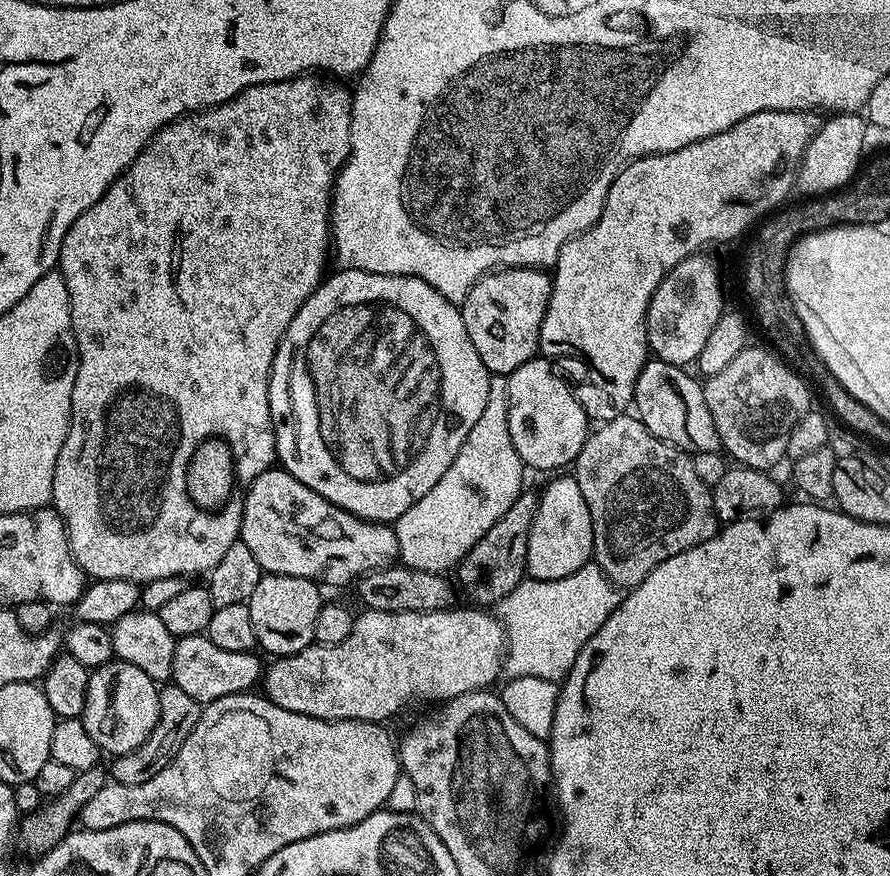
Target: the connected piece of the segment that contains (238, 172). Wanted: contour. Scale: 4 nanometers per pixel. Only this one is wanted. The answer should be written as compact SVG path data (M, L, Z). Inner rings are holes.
M305 74L305 75L302 75L302 76L295 76L295 77L294 77L294 78L293 78L293 79L292 79L292 80L279 80L279 81L278 81L278 82L274 82L274 83L273 83L273 84L255 84L255 85L254 85L254 86L250 86L250 87L249 87L249 88L247 88L247 89L246 89L246 90L242 90L242 91L241 91L241 92L239 92L239 93L238 93L238 95L237 95L237 96L235 96L235 97L234 97L234 98L230 98L230 99L229 99L229 100L227 100L227 101L226 101L226 102L222 102L222 103L221 103L221 104L218 104L218 105L216 105L216 107L215 107L215 108L206 108L206 109L203 109L203 110L201 110L201 111L199 111L199 112L193 112L193 113L191 113L191 114L185 114L185 115L183 115L183 116L181 116L181 117L180 117L180 119L178 119L178 120L174 120L174 121L172 121L172 123L171 123L171 124L168 124L168 125L167 125L167 126L166 126L166 127L165 127L165 128L162 128L162 129L160 129L160 131L159 131L159 132L157 132L157 133L156 133L156 135L155 135L155 136L153 136L153 138L152 138L152 140L151 140L151 142L149 142L149 144L148 144L148 145L147 145L147 146L146 146L146 147L145 147L145 148L143 148L143 149L142 149L142 151L141 151L141 152L140 152L140 153L139 153L139 154L138 154L138 158L134 158L134 162L133 162L133 163L132 163L132 164L131 164L131 165L130 165L130 167L129 167L129 168L127 168L127 170L125 170L125 172L123 172L123 174L121 174L121 175L120 175L120 176L119 176L119 178L118 178L118 179L116 179L116 181L114 181L114 183L113 183L113 184L112 184L112 185L111 185L111 186L109 186L109 187L108 187L108 189L107 189L107 190L106 190L106 194L105 194L105 195L104 195L104 196L103 196L103 197L102 197L102 198L98 198L98 202L94 202L94 206L90 206L90 210L86 210L86 211L85 211L85 212L83 212L83 213L82 213L82 215L80 215L80 216L79 216L79 217L78 217L78 218L77 218L77 219L76 219L76 221L75 221L75 222L74 222L74 226L70 226L70 230L66 230L66 238L65 238L65 239L64 239L64 241L63 241L63 242L62 242L62 250L61 250L61 251L60 251L60 263L59 263L59 265L58 265L58 271L59 271L59 273L60 273L60 277L62 277L62 278L63 278L63 280L64 280L64 281L65 281L65 282L66 282L66 290L67 290L67 291L68 291L68 293L69 293L69 294L70 294L70 322L71 322L71 323L72 323L72 329L73 329L73 330L74 330L74 338L75 338L75 339L76 339L76 349L77 349L77 350L78 350L78 374L77 374L77 375L76 375L76 377L75 377L75 378L74 378L74 394L73 394L73 395L72 395L72 425L71 425L71 426L70 426L70 430L69 430L69 431L68 431L68 433L67 433L67 434L66 434L66 442L62 442L62 450L58 450L58 462L57 462L57 463L56 463L56 465L55 465L55 466L54 466L54 490L53 490L53 491L52 491L52 503L51 503L51 507L53 507L53 508L55 508L55 510L56 510L56 513L57 513L57 514L59 514L59 516L60 516L60 517L62 517L62 518L63 518L63 520L64 520L64 529L66 529L66 530L67 530L67 532L68 532L68 548L69 548L69 550L70 550L70 551L72 551L72 556L73 556L73 557L74 557L74 558L75 558L75 559L76 559L76 561L77 561L77 562L78 562L78 566L79 566L79 567L80 567L80 569L82 569L82 571L84 571L84 574L85 574L85 577L88 577L88 578L91 578L91 579L92 579L92 580L93 580L93 581L98 581L98 580L133 580L133 581L134 581L134 582L135 582L135 583L136 583L136 584L139 584L139 585L141 585L141 586L143 586L143 585L145 585L145 584L149 584L149 583L150 583L150 582L154 582L154 581L155 581L155 580L161 580L161 579L162 579L162 578L170 578L170 577L171 577L171 576L187 576L187 577L189 577L189 578L195 578L195 576L196 576L196 575L198 575L198 574L199 574L199 572L204 572L204 573L203 573L203 574L208 574L208 573L211 573L211 570L212 570L212 568L213 568L213 567L214 567L214 566L218 566L218 562L222 562L222 554L226 554L226 550L230 550L230 546L231 546L231 545L232 545L232 543L234 543L234 542L235 542L235 540L239 540L239 539L240 539L240 527L241 527L241 526L242 526L242 510L243 510L243 509L244 509L244 495L245 495L245 494L246 494L246 493L248 493L248 488L249 488L249 486L250 486L250 485L251 485L251 484L252 484L252 483L253 483L253 482L254 482L254 478L258 478L258 474L262 474L262 473L263 473L263 472L264 472L264 471L266 471L266 469L267 469L267 468L271 468L271 467L273 467L273 464L274 464L274 461L275 461L275 460L276 460L276 432L275 432L275 431L274 431L274 430L273 430L273 428L272 428L272 415L271 415L271 414L270 414L270 394L269 394L269 393L268 393L268 387L269 387L269 386L270 386L270 370L271 370L271 369L272 369L272 363L273 363L273 362L274 362L274 354L275 354L275 353L276 353L276 351L277 351L277 350L278 350L278 346L279 346L279 345L280 345L280 339L282 339L282 337L284 337L284 335L285 335L285 334L286 334L286 330L287 330L287 329L288 329L288 327L289 327L289 326L290 326L290 322L291 322L291 321L292 321L292 319L293 319L293 318L294 318L294 314L298 314L298 310L299 310L299 309L300 309L300 307L301 307L301 306L302 306L302 302L306 302L306 298L310 298L310 294L314 294L314 290L315 290L315 289L316 289L316 288L317 288L317 287L318 287L318 286L319 286L319 285L320 285L320 281L321 281L321 280L323 280L323 279L325 279L325 276L326 276L326 271L325 271L325 272L324 272L324 267L326 267L326 266L327 266L327 264L328 264L328 260L329 260L329 264L330 264L330 209L331 209L331 207L332 207L332 190L333 190L333 187L334 187L334 185L335 185L335 182L336 182L336 175L338 175L338 173L340 173L340 168L341 168L341 166L343 166L343 164L344 164L344 163L345 163L345 162L346 162L346 158L347 158L347 157L348 157L348 151L349 151L349 150L350 150L350 126L351 126L351 125L352 125L352 92L351 92L351 91L349 91L349 89L347 89L347 90L346 90L346 89L344 89L344 88L343 88L343 86L342 86L342 85L340 85L340 84L343 84L343 83L340 83L340 82L333 82L333 81L332 81L332 80L331 80L331 79L328 79L328 78L321 78L321 77L320 77L320 76L319 76L319 75L316 75L316 74Z

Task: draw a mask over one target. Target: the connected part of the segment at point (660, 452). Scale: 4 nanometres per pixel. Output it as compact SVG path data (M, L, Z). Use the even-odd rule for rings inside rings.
M635 415L603 421L597 428L589 431L574 475L594 522L592 560L617 589L631 590L666 558L716 535L712 489L699 480L689 453L659 440Z

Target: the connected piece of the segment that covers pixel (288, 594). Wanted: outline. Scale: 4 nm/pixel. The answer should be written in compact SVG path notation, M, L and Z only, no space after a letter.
M290 574L261 575L254 594L246 601L250 610L250 622L254 622L257 645L269 652L269 657L289 656L306 650L314 643L314 622L322 603L321 585L314 580L298 578Z

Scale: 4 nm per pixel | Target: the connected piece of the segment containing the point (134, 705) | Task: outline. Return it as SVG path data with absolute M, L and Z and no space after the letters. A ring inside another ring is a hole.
M113 658L109 664L91 669L86 686L86 702L82 717L90 738L98 742L101 753L112 752L113 757L136 751L160 720L160 688L138 666Z

